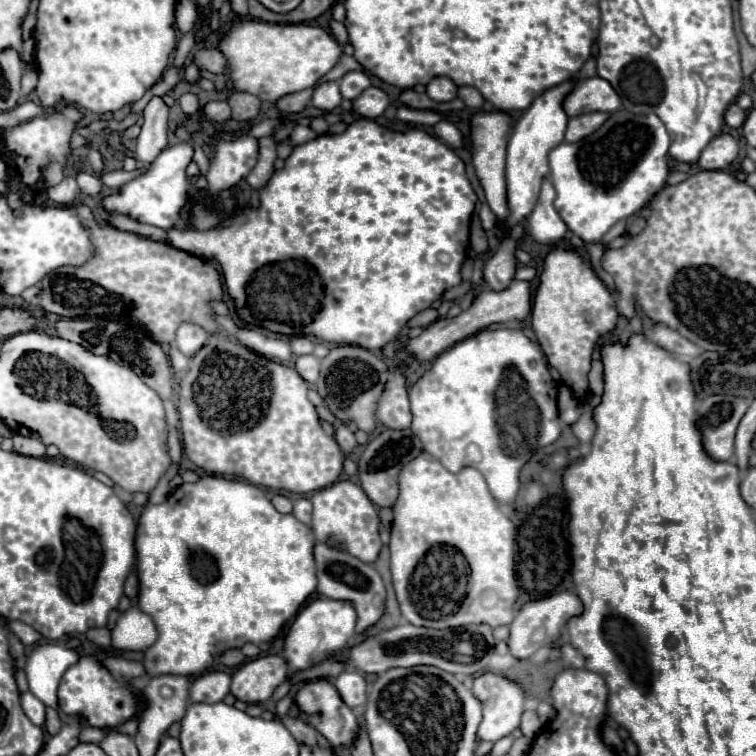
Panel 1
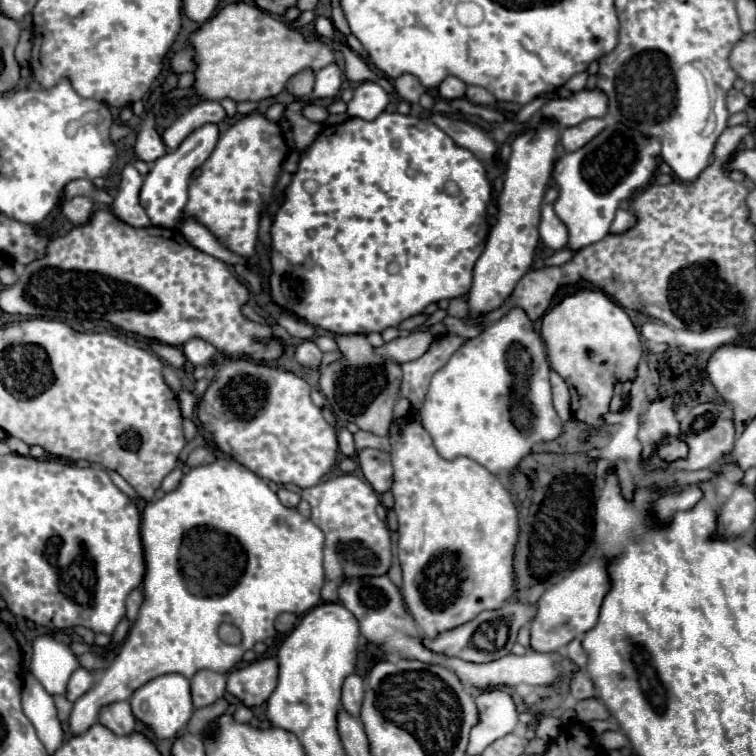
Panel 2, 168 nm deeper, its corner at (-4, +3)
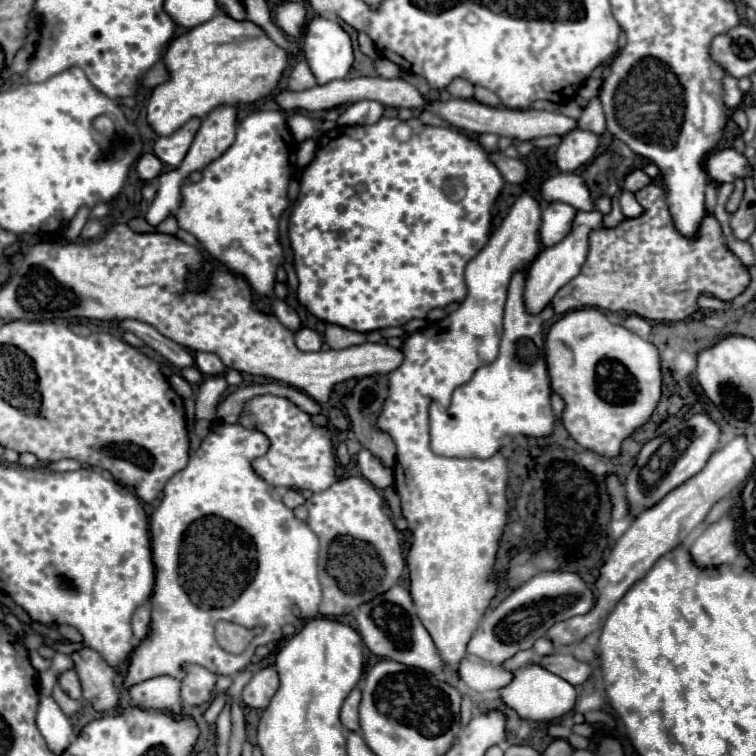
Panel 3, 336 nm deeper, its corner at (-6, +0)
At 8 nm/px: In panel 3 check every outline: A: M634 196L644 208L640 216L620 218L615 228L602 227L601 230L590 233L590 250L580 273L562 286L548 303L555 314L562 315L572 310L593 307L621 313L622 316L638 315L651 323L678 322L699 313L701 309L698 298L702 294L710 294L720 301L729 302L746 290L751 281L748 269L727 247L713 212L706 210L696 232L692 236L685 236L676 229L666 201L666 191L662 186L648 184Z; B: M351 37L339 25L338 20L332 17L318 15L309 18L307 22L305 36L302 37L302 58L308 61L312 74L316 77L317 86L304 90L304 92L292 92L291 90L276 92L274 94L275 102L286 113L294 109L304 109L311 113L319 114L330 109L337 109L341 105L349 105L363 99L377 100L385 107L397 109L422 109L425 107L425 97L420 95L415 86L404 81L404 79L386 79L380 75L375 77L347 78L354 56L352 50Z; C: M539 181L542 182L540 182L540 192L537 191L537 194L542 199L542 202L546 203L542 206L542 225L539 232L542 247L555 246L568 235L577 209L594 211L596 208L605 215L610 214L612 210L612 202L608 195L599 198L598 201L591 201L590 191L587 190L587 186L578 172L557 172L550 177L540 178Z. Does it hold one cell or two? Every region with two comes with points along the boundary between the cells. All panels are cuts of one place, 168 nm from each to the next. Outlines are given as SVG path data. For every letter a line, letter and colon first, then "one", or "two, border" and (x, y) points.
A: one
B: two, border (346, 78), (333, 79), (325, 84), (317, 85)
C: two, border (546, 203), (564, 201), (577, 208)

